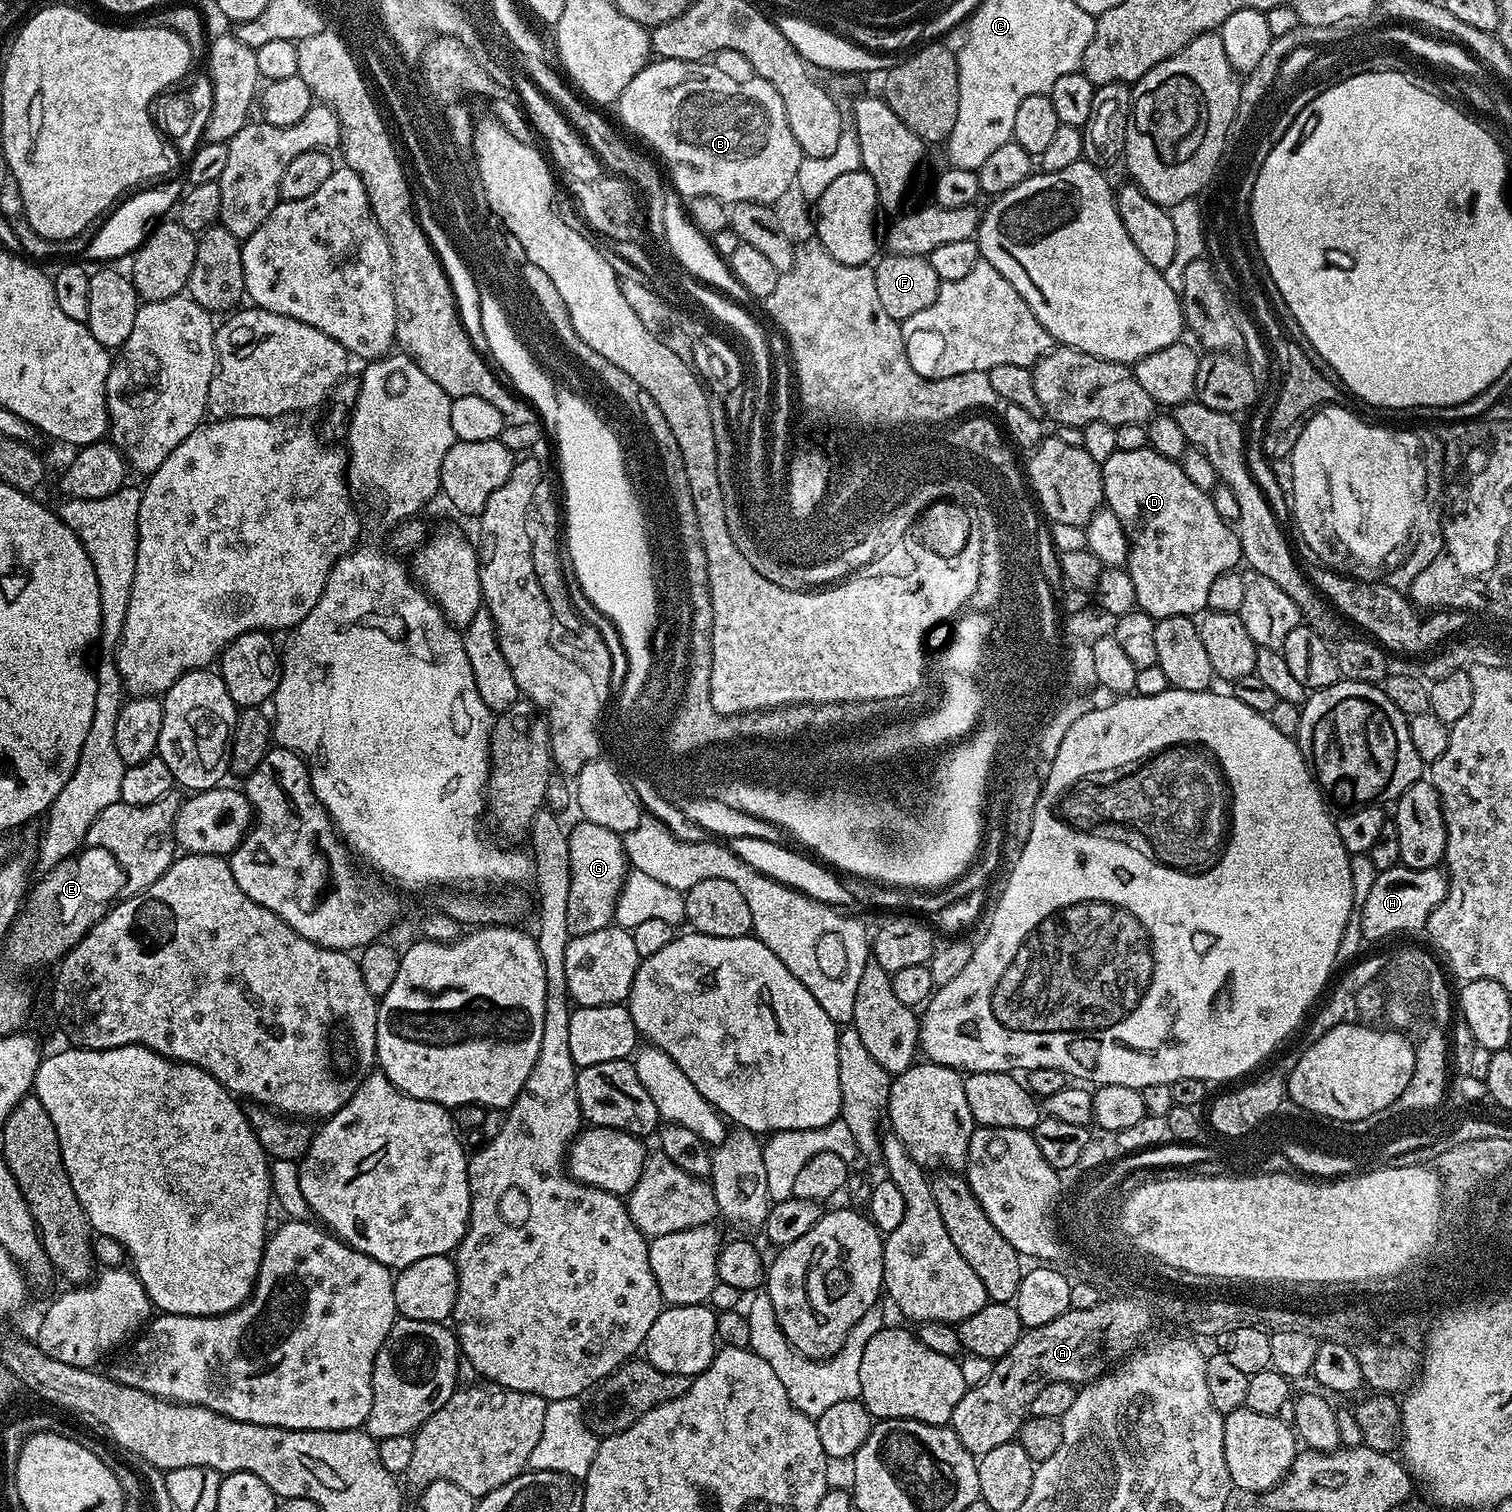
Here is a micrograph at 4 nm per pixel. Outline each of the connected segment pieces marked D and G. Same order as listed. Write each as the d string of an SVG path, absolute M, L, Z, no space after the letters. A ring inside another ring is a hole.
M1151 446L1142 450L1126 450L1125 452L1116 451L1110 454L1110 458L1106 458L1106 462L1102 466L1104 474L1104 504L1117 515L1118 522L1121 523L1122 530L1128 540L1128 558L1126 563L1126 571L1134 582L1134 591L1137 594L1136 608L1141 612L1150 614L1155 621L1162 618L1170 618L1171 616L1191 616L1195 617L1196 612L1203 613L1208 608L1208 599L1210 598L1210 586L1214 582L1214 578L1218 578L1218 574L1223 572L1231 572L1241 563L1240 555L1240 537L1236 534L1236 529L1231 523L1228 523L1219 516L1218 511L1214 508L1214 502L1211 495L1202 490L1198 490L1198 486L1194 486L1194 482L1190 482L1190 478L1186 478L1186 474L1180 469L1177 461L1166 458L1162 454L1158 454Z
M585 820L578 822L568 832L571 882L566 926L571 937L594 933L613 923L617 898L628 873L627 856L621 835Z

